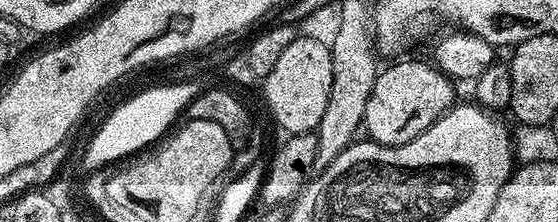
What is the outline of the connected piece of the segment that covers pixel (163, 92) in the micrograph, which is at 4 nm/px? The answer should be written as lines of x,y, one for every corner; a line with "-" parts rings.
194,81
183,84
159,83
156,86
135,94
117,106
103,123
98,124
90,143
79,159
85,173
100,172
107,168
105,166
126,160
156,144
174,126
173,121
177,115
188,108
190,101
201,90
200,84

